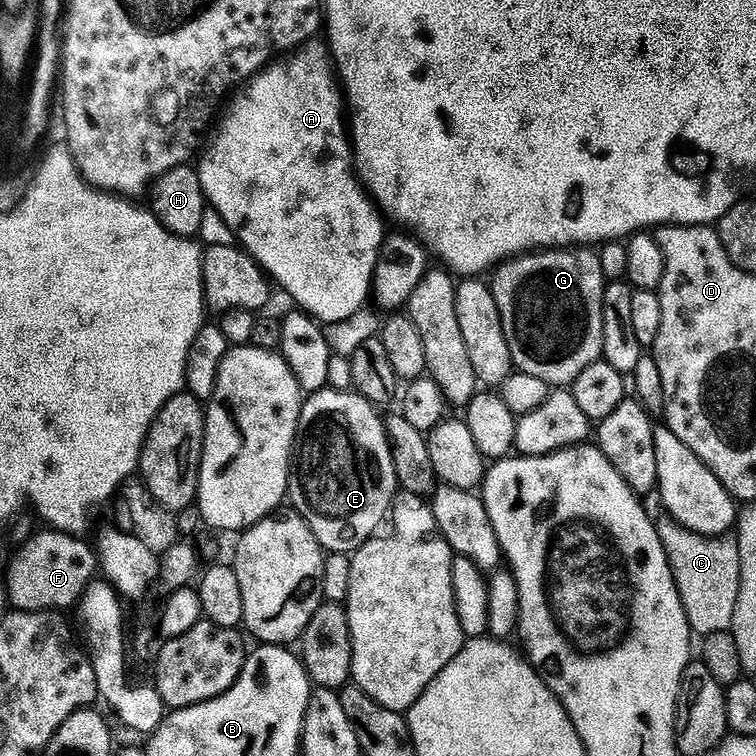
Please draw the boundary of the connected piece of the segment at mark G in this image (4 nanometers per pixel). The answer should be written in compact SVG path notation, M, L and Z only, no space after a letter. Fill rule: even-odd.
M588 246L541 250L513 260L505 260L490 276L494 302L498 302L498 314L502 314L502 330L506 330L506 342L510 346L512 363L519 371L534 374L550 386L571 386L586 370L603 357L602 302L606 277L604 264Z

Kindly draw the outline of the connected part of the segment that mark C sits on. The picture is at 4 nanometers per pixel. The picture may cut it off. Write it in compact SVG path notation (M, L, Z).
M667 514L661 517L656 520L658 538L662 538L688 625L700 638L729 631L740 593L740 555L735 539L731 535L703 536L694 530L686 530L686 526Z

